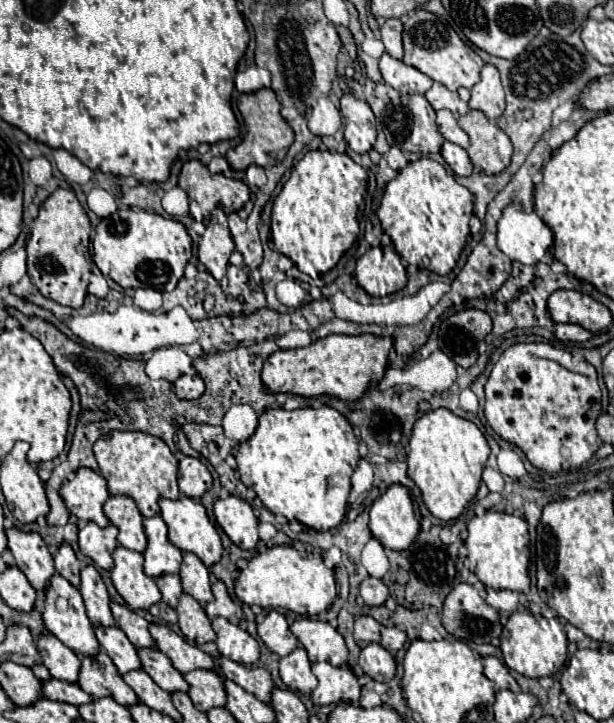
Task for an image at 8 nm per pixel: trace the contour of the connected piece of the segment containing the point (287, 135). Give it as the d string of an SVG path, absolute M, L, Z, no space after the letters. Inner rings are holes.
M261 88L257 92L251 94L241 94L237 98L237 108L243 116L243 122L247 124L247 132L253 136L253 158L257 166L275 166L281 164L287 156L289 146L295 140L295 132L291 130L291 126L283 120L283 116L279 114L281 104L275 98L275 92L271 88Z

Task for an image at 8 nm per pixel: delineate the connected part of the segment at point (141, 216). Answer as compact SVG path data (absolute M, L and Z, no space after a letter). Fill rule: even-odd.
M121 206L95 228L93 250L93 262L97 268L121 288L153 288L157 292L171 292L183 276L193 254L193 244L187 228L179 220L141 208Z

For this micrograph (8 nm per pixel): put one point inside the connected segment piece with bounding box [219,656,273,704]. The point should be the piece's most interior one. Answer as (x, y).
(256, 680)

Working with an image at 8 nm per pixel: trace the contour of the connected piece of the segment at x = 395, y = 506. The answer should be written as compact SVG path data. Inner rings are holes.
M393 484L379 496L369 510L369 530L389 550L407 550L421 530L409 490Z

